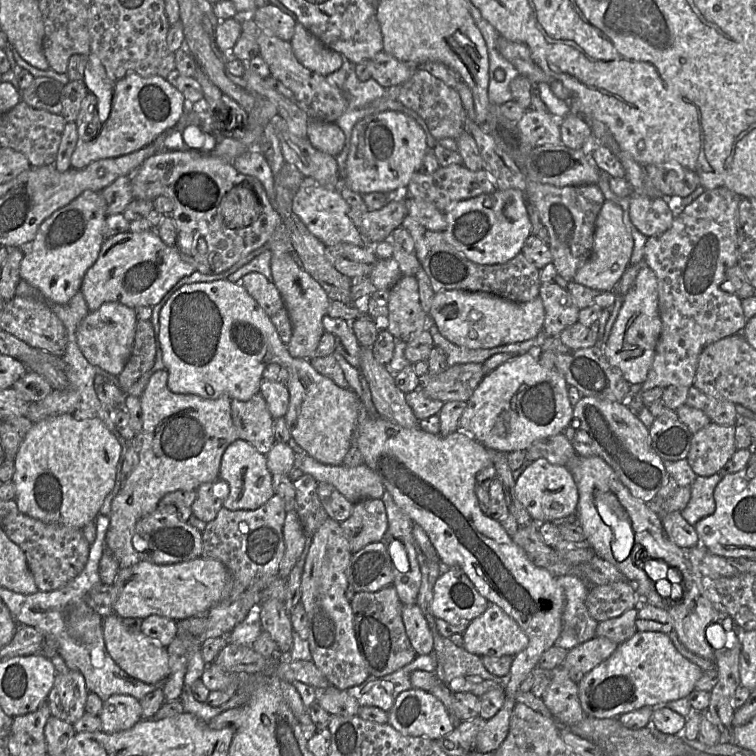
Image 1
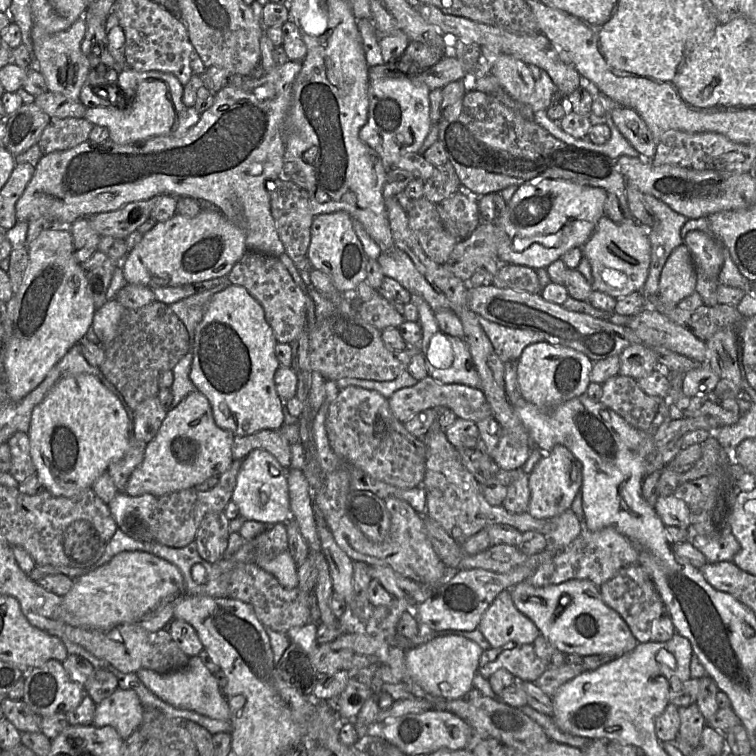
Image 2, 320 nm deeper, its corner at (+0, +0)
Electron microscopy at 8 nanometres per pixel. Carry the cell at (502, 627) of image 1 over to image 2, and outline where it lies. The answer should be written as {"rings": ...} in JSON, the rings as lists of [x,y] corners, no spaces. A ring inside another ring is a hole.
{"rings":[[[510,590],[500,592],[483,614],[478,630],[491,648],[533,644],[540,635],[535,623],[515,606]]]}

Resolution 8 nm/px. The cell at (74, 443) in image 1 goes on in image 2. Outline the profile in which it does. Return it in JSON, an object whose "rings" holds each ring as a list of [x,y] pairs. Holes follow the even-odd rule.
{"rings":[[[82,373],[60,379],[34,408],[28,431],[36,476],[46,491],[57,497],[72,497],[89,488],[109,466],[125,457],[131,448],[131,420],[118,397],[94,375]]]}

